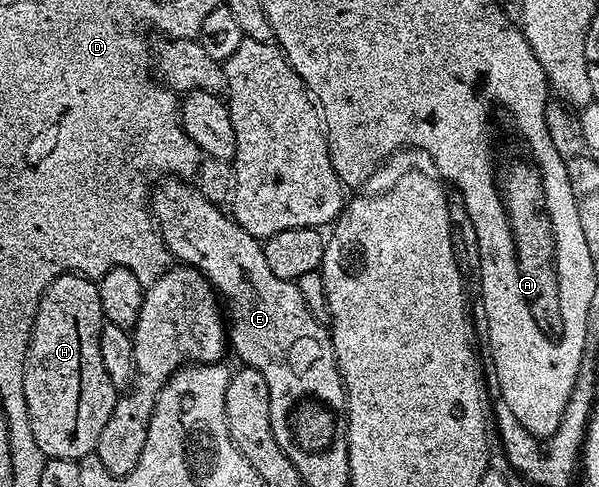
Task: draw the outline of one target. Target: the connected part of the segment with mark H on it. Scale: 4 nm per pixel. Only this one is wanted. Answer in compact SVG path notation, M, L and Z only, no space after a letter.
M63 273L61 276L55 277L53 283L49 283L49 287L45 287L45 291L39 300L35 322L31 328L31 338L25 355L25 371L23 372L25 403L29 403L29 427L33 427L33 439L37 439L37 447L41 447L44 458L82 462L92 456L97 447L97 439L101 439L101 431L105 431L105 423L109 423L109 415L113 415L117 391L113 387L108 373L105 372L105 363L101 363L101 331L104 324L99 287L92 278L83 277L80 273Z

